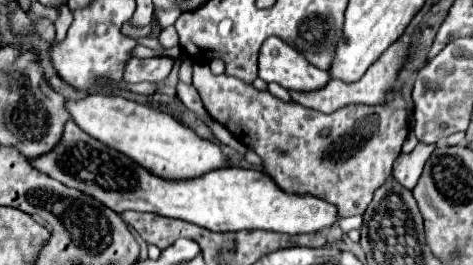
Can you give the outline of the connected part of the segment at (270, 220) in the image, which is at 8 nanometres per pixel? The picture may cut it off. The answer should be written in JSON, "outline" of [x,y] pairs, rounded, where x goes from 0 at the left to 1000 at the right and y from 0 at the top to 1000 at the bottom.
{"outline":[[[154,453],[137,468],[133,528],[104,581],[66,604],[66,619],[99,649],[99,664],[133,687],[146,709],[163,709],[243,792],[323,800],[336,815],[395,830],[450,875],[501,875],[501,868],[577,868],[603,883],[679,875],[700,860],[712,830],[712,777],[670,747],[662,732],[619,732],[586,702],[586,687],[556,642],[518,642],[501,626],[438,649],[412,679],[353,687],[307,634],[290,626],[264,581],[226,558],[218,536],[180,506]]]}

